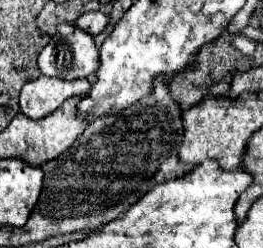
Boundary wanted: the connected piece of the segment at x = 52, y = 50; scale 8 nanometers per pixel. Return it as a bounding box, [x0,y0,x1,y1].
[39,24,99,80]

